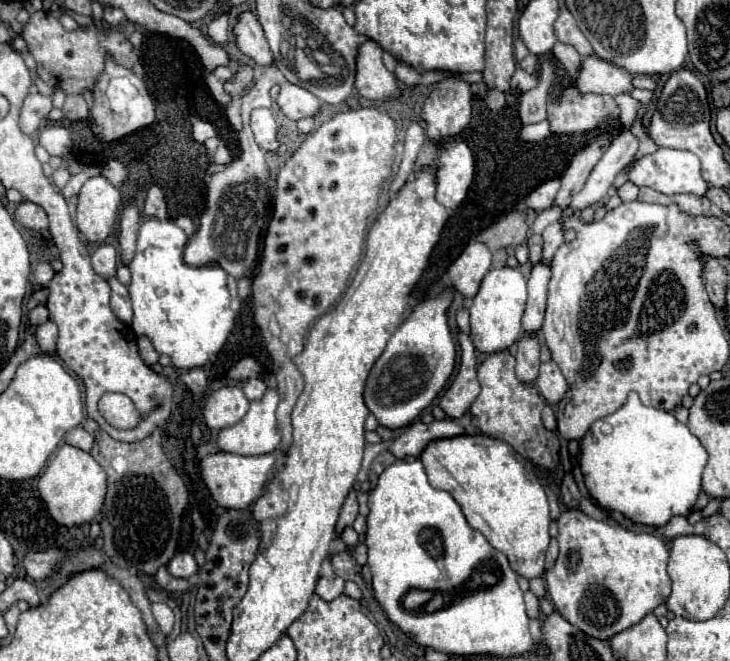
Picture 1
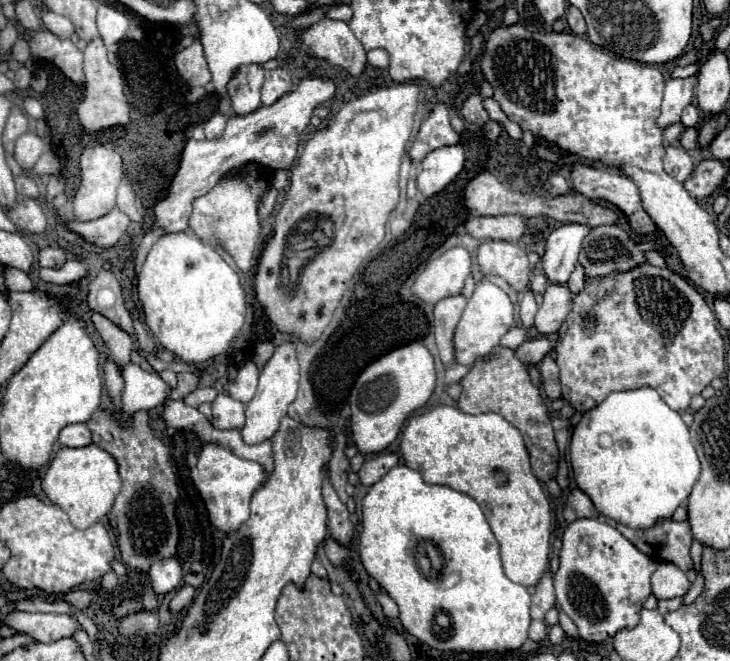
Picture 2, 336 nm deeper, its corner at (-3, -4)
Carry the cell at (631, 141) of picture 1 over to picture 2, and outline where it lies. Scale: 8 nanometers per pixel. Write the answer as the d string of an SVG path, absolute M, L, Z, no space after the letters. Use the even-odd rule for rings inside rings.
M696 77L688 79L668 79L664 89L664 101L662 101L662 113L656 119L656 125L660 129L666 129L674 123L680 123L682 109L692 101L694 95L694 81Z

